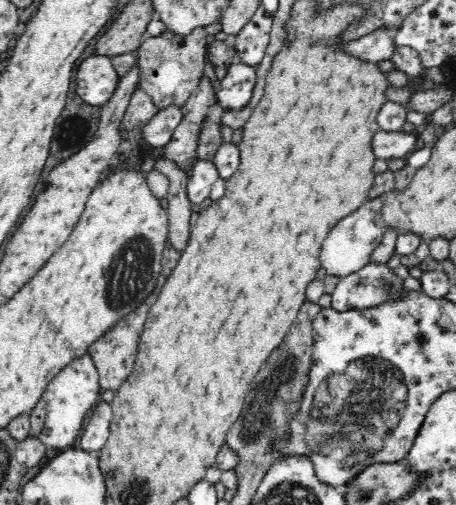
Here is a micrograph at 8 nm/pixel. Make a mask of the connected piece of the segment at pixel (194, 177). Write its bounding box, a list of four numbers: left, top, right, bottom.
[187,160,219,208]

